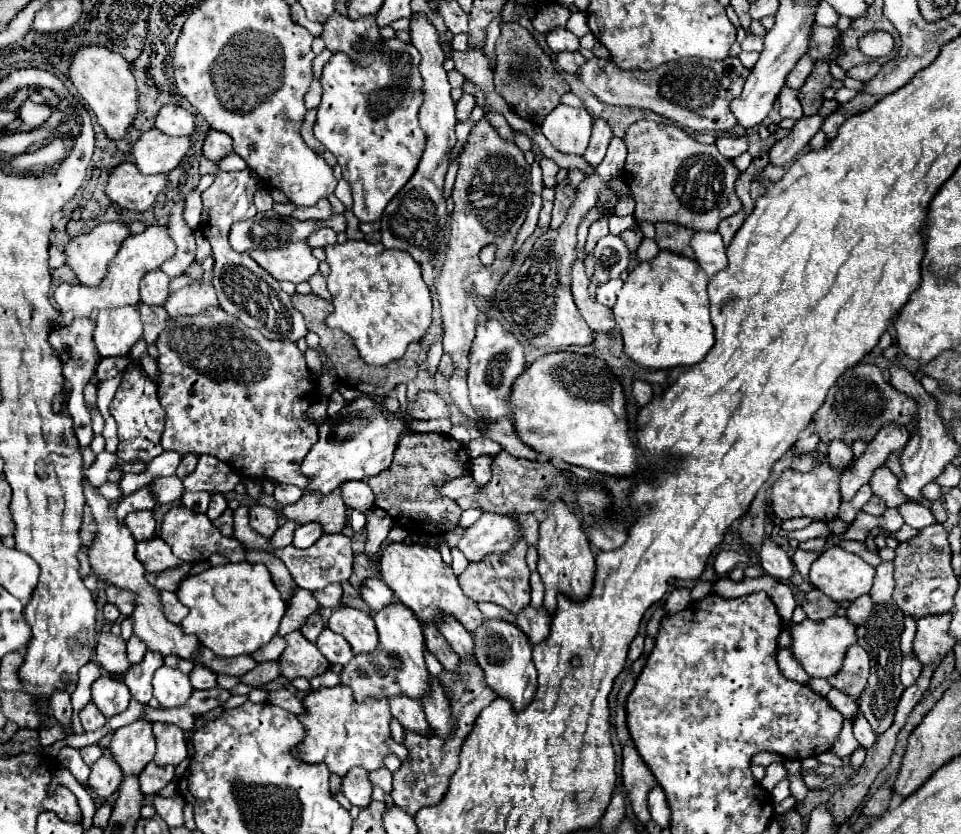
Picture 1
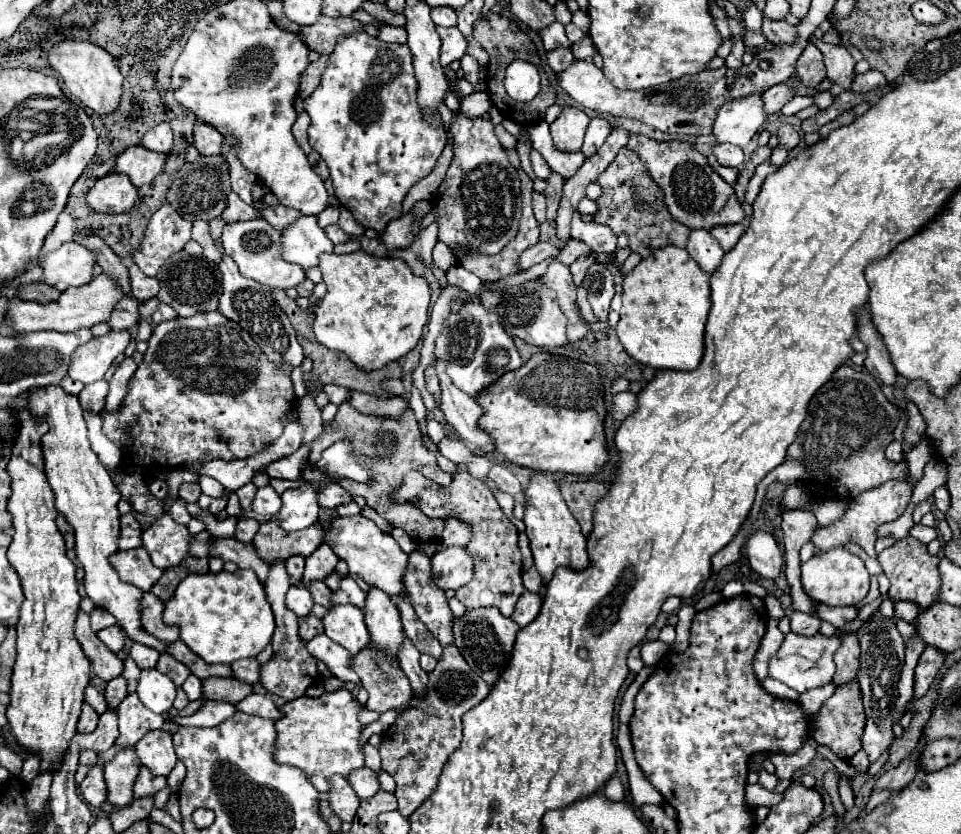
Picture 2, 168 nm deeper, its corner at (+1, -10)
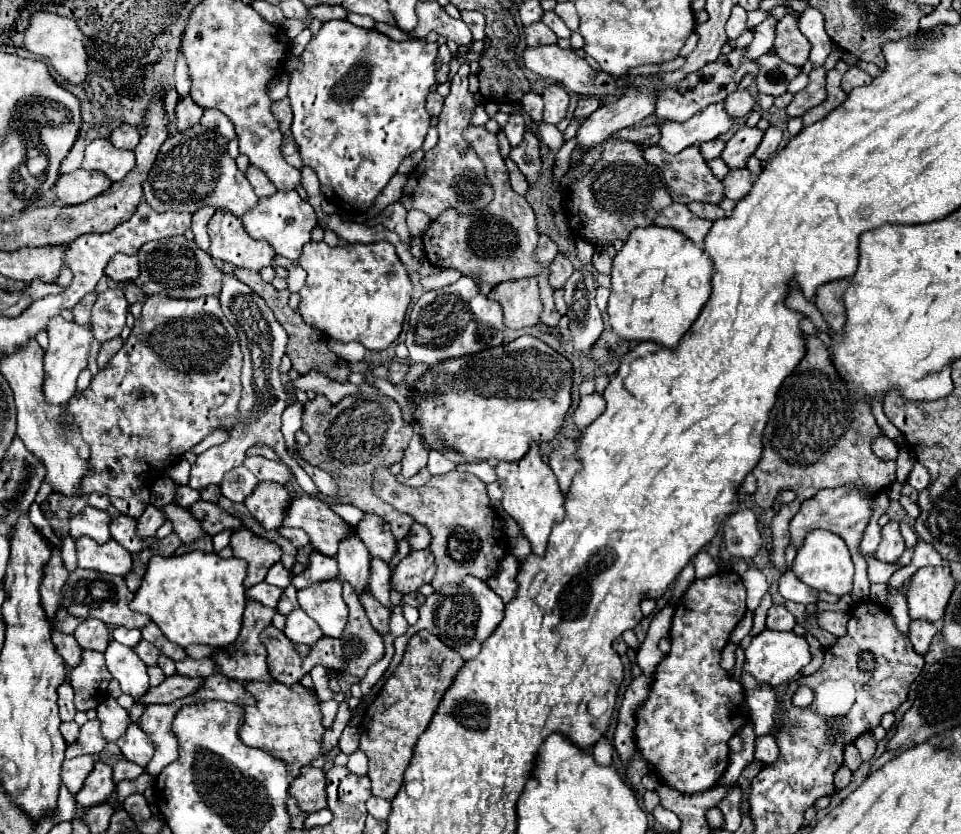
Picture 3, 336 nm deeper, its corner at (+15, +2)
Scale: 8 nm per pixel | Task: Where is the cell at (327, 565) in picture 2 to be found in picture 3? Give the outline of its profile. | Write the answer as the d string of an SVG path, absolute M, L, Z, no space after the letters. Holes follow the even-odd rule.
M281 526L281 528L277 528L277 532L279 532L283 538L287 538L295 548L303 548L303 546L309 544L309 536L307 536L303 530Z

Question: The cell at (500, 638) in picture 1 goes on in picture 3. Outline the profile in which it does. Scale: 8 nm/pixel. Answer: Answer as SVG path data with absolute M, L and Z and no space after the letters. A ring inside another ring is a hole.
M463 578L461 584L443 586L443 590L435 590L425 602L419 606L419 620L415 626L407 630L407 634L415 634L417 630L429 630L443 644L459 652L463 658L475 658L481 642L499 626L503 620L503 600L479 578Z

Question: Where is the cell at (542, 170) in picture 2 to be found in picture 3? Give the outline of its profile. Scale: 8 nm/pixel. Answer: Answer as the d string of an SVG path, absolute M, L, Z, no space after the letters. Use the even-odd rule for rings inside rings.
M517 106L517 110L509 114L507 124L503 126L503 132L505 132L511 146L517 146L523 140L523 134L525 134L525 122L523 122L523 116L521 116L519 110L521 110L521 106Z

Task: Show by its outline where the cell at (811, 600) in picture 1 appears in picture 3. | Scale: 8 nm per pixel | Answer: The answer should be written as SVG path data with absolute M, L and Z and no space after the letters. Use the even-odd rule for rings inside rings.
M771 606L767 612L767 624L769 630L793 630L795 618L791 612L787 612L785 606Z

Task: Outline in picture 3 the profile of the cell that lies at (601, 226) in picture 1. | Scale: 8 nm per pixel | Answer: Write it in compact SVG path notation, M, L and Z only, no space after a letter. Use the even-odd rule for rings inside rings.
M557 254L555 260L553 260L551 266L549 266L549 286L551 286L553 290L563 288L563 284L567 282L567 278L569 278L571 274L573 274L573 264L571 264L571 260L565 258L565 256L561 256L561 254Z

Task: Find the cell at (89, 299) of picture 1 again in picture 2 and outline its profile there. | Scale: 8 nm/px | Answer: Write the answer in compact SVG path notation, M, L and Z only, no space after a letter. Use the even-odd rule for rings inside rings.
M99 274L89 284L65 290L55 302L49 302L47 306L41 306L37 302L25 302L25 300L11 300L9 310L5 316L5 324L13 328L19 334L39 332L39 330L55 330L55 332L73 332L79 328L93 328L95 324L107 322L111 318L119 298L123 298L121 286L107 274Z

